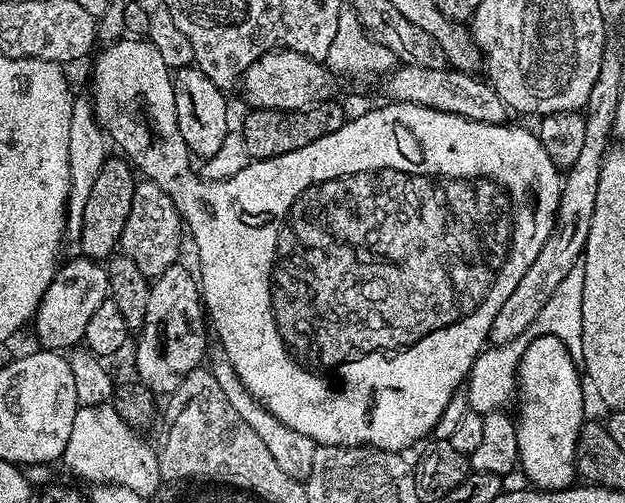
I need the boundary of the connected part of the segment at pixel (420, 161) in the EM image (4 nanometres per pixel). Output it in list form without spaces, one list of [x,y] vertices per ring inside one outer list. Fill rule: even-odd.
[[[122,38],[111,44],[104,45],[100,50],[102,52],[99,53],[100,51],[98,51],[96,53],[96,56],[98,55],[97,61],[93,64],[93,90],[91,90],[94,114],[97,116],[97,121],[104,129],[106,137],[114,145],[117,143],[122,148],[120,151],[124,153],[134,169],[144,179],[159,185],[167,194],[167,198],[173,200],[173,205],[177,207],[177,213],[181,215],[188,235],[189,232],[193,235],[193,244],[197,247],[197,264],[201,267],[201,272],[199,271],[201,299],[205,306],[208,323],[211,325],[212,331],[214,328],[217,331],[218,338],[221,339],[221,348],[225,351],[222,352],[224,359],[231,362],[235,374],[239,374],[239,378],[250,396],[264,404],[265,409],[276,420],[283,422],[291,430],[311,438],[319,446],[322,444],[343,446],[344,448],[364,446],[366,448],[379,448],[382,452],[404,453],[406,451],[405,448],[411,447],[412,444],[418,443],[417,445],[420,445],[432,433],[434,426],[439,422],[439,418],[443,414],[443,410],[447,410],[447,402],[451,402],[451,398],[458,395],[460,388],[457,387],[460,384],[462,387],[466,383],[469,371],[473,368],[473,363],[477,361],[477,356],[486,347],[493,319],[495,314],[499,314],[499,306],[503,306],[503,302],[507,302],[507,298],[511,298],[511,290],[515,290],[515,286],[519,286],[519,278],[523,278],[523,274],[527,274],[527,270],[531,270],[531,262],[535,262],[536,256],[539,255],[539,250],[543,250],[543,242],[547,242],[547,238],[553,233],[553,227],[557,221],[559,202],[561,201],[563,176],[557,164],[551,162],[551,154],[547,154],[547,150],[543,150],[543,142],[540,135],[536,131],[528,132],[525,128],[516,128],[513,122],[503,124],[475,122],[471,118],[463,118],[459,114],[447,114],[443,110],[431,110],[427,106],[404,102],[385,102],[382,108],[381,105],[375,106],[370,112],[363,114],[363,118],[346,120],[343,126],[339,126],[339,130],[335,130],[335,134],[327,134],[326,136],[315,138],[307,146],[303,146],[299,150],[291,150],[287,154],[279,154],[275,158],[267,158],[266,160],[253,160],[243,170],[239,170],[239,174],[235,174],[226,180],[206,180],[202,179],[198,173],[197,177],[193,173],[192,166],[189,165],[191,153],[187,142],[183,142],[183,134],[179,134],[179,122],[175,114],[175,94],[173,93],[171,69],[167,66],[167,62],[163,62],[163,57],[159,55],[159,50],[155,50],[155,46],[147,38]]]

